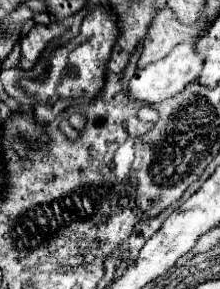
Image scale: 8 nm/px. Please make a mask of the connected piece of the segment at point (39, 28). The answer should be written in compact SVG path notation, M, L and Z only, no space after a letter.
M36 25L30 35L26 35L20 43L22 43L22 59L20 59L20 69L28 71L36 65L38 57L44 53L46 45L52 41L52 35L44 37L44 25Z

